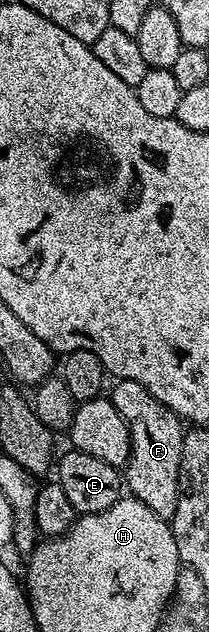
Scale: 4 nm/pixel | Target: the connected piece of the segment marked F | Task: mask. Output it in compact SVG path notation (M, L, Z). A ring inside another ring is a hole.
M116 379L115 385L109 388L109 399L113 406L125 418L131 435L131 457L125 465L125 488L135 499L145 502L153 514L162 520L170 521L177 510L179 497L179 471L185 435L184 421L179 419L169 406L157 402L141 382L129 382Z

